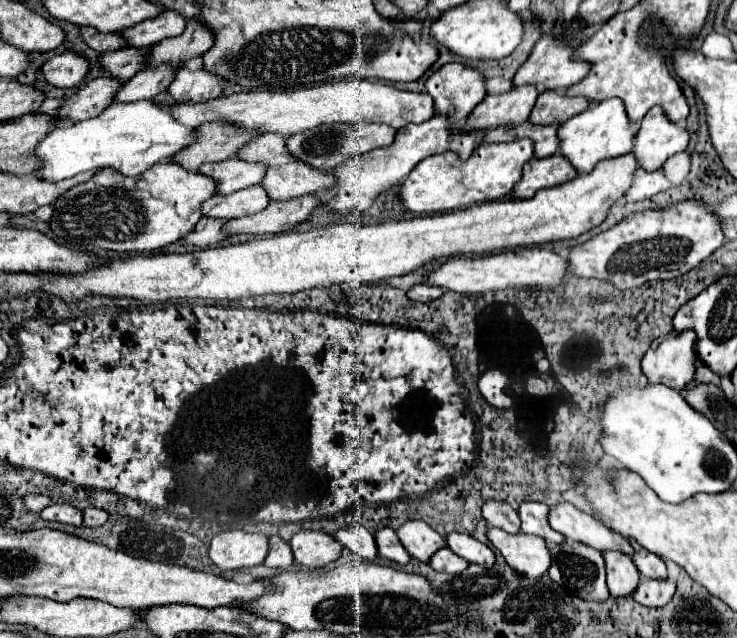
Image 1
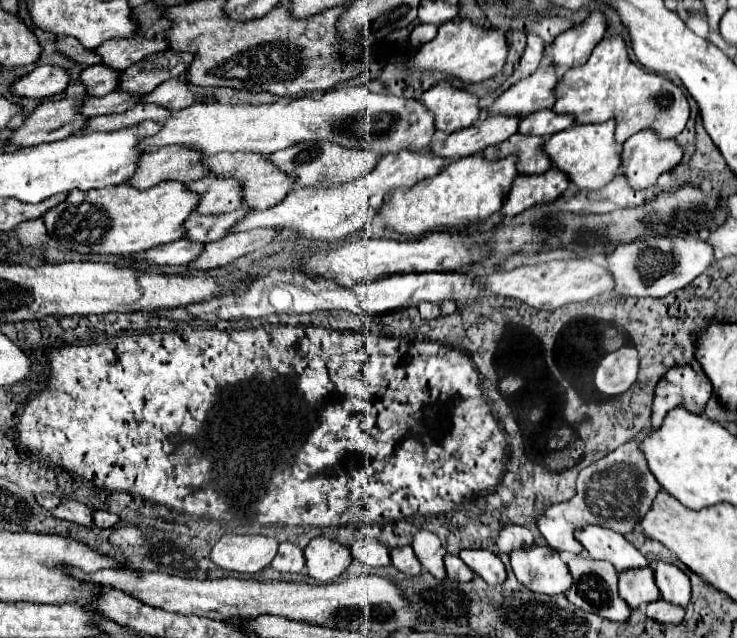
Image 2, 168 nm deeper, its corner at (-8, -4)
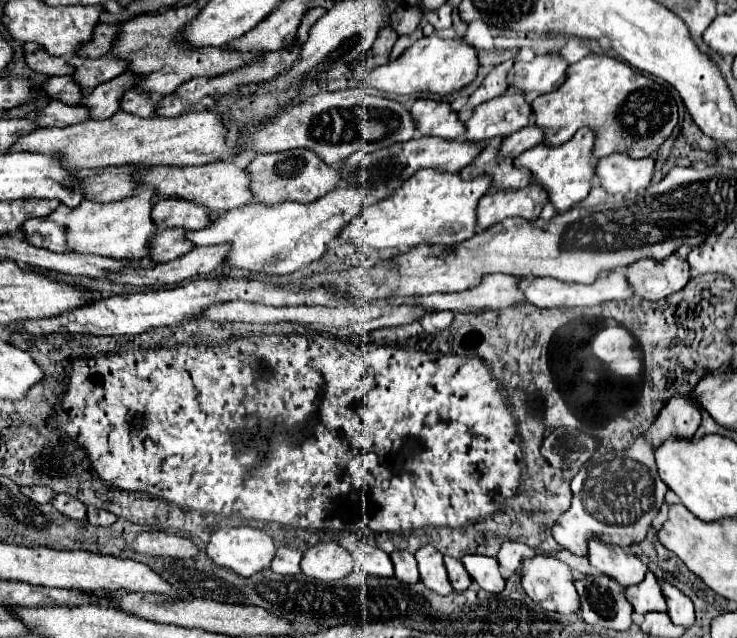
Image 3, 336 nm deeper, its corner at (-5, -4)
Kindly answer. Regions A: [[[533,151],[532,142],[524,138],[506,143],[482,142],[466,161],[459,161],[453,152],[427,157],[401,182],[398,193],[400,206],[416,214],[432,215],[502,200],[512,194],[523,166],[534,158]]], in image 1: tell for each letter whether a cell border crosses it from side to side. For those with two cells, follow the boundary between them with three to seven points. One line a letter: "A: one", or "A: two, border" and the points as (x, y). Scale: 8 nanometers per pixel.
A: one

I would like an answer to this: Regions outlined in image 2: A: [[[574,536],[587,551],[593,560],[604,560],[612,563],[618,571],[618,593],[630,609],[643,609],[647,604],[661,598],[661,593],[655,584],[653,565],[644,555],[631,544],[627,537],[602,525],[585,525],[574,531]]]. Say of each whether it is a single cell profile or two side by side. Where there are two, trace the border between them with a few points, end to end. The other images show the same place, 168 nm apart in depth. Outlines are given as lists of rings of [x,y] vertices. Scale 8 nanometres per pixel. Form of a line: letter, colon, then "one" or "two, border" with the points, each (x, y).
A: two, border (651, 565), (629, 568), (626, 571), (618, 572)

